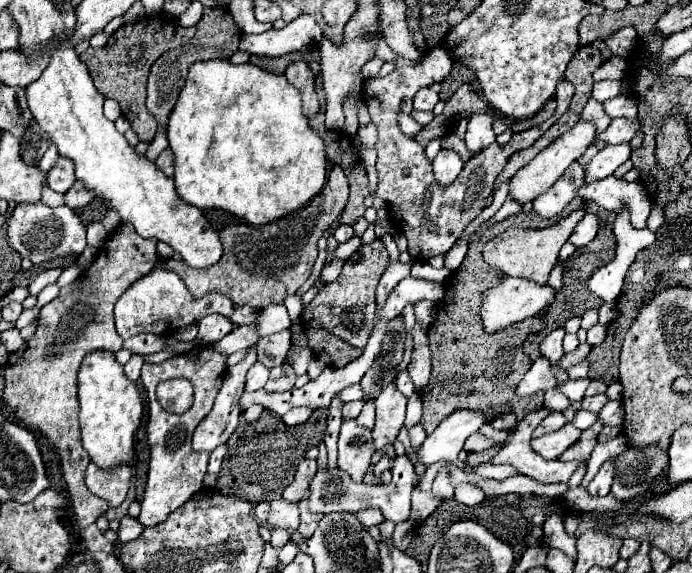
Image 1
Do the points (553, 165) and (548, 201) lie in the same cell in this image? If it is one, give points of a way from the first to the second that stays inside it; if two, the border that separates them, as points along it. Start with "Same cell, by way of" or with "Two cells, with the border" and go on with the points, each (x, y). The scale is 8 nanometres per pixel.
Two cells, with the border (532, 201), (553, 186), (563, 176), (565, 170), (572, 163), (578, 161)

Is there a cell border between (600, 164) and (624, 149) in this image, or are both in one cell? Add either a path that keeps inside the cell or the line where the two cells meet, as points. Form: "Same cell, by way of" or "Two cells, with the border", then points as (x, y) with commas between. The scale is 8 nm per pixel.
Same cell, by way of (613, 163)

